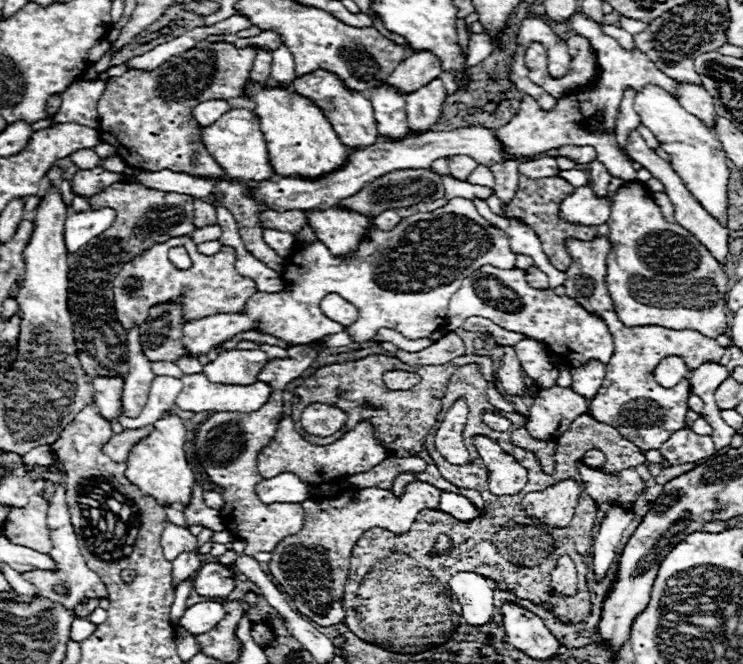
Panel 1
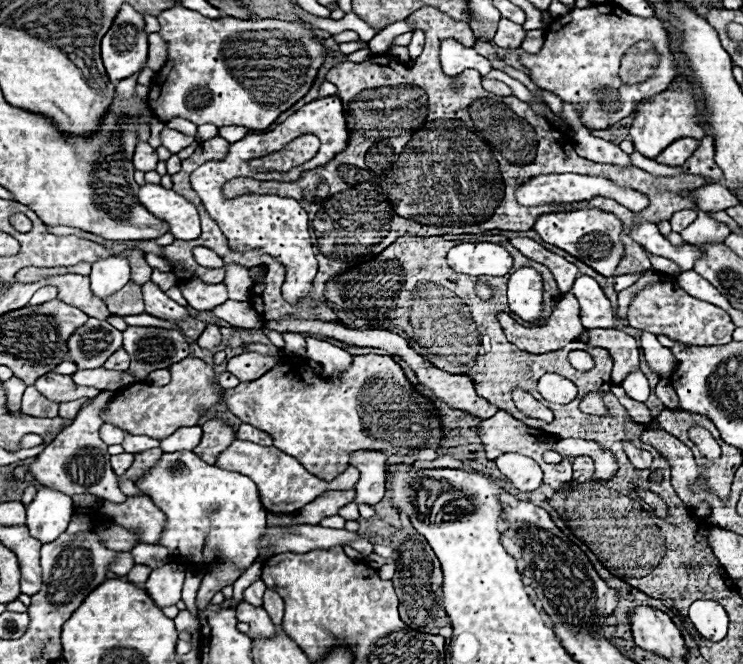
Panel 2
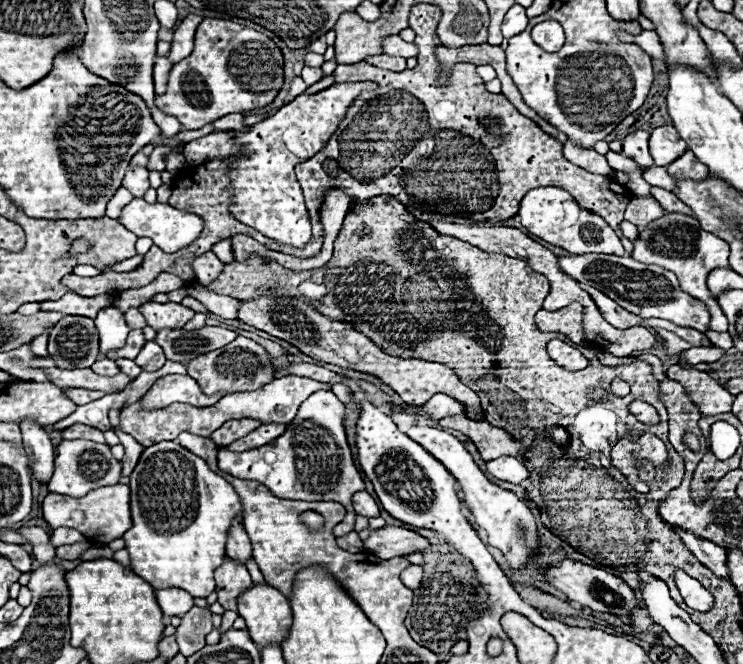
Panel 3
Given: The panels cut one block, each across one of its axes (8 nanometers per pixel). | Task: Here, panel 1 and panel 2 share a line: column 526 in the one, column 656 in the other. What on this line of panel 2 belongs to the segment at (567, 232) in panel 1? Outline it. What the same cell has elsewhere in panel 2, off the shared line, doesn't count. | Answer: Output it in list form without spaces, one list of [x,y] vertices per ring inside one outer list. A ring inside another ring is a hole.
[[[434,6],[420,8],[406,20],[416,24],[416,28],[422,28],[425,34],[422,54],[412,68],[406,68],[402,64],[390,68],[366,60],[360,64],[342,62],[326,74],[326,80],[338,86],[338,94],[344,102],[348,132],[358,134],[354,136],[358,144],[350,144],[344,152],[340,152],[340,156],[330,160],[330,164],[316,170],[322,182],[328,184],[328,196],[320,202],[306,202],[306,212],[310,216],[310,224],[314,224],[314,236],[318,238],[318,260],[322,262],[318,266],[314,292],[310,298],[306,298],[298,306],[286,304],[280,294],[280,286],[284,282],[282,264],[262,252],[232,252],[226,236],[208,216],[202,200],[192,190],[190,174],[198,166],[210,160],[226,158],[230,144],[220,136],[200,142],[192,156],[181,162],[180,171],[172,175],[173,190],[196,204],[202,220],[202,234],[190,242],[176,240],[174,244],[164,248],[162,258],[168,260],[168,264],[172,264],[174,268],[182,270],[186,278],[198,276],[208,284],[222,283],[225,279],[225,267],[202,268],[196,264],[192,258],[192,250],[196,246],[214,250],[224,260],[224,264],[239,264],[246,268],[266,264],[268,274],[264,282],[254,288],[254,296],[250,296],[250,304],[258,312],[262,322],[280,320],[286,316],[340,322],[336,312],[332,312],[332,308],[326,304],[326,282],[356,266],[356,260],[366,262],[376,258],[384,248],[396,242],[396,238],[480,234],[496,228],[514,232],[532,230],[538,216],[548,214],[548,210],[546,206],[518,204],[516,188],[534,176],[551,173],[606,176],[616,184],[634,188],[650,198],[650,206],[638,212],[638,218],[652,224],[670,220],[670,216],[682,208],[698,208],[694,198],[686,196],[686,192],[712,184],[712,180],[708,178],[694,174],[656,178],[634,166],[618,170],[616,164],[598,164],[586,160],[574,152],[572,140],[566,134],[554,130],[550,122],[536,116],[526,102],[518,100],[516,96],[504,98],[486,92],[480,84],[480,74],[474,70],[460,74],[464,78],[464,88],[456,94],[450,88],[452,78],[446,76],[438,66],[440,42],[446,38],[456,38],[466,46],[474,46],[476,36],[472,34],[470,26],[446,16]],[[420,92],[424,92],[424,96],[420,96]],[[422,98],[426,98],[426,108],[408,106],[418,102],[424,104]],[[408,108],[414,108],[414,112],[426,112],[424,120],[418,120],[418,124],[408,124]],[[368,132],[374,132],[378,140],[386,144],[378,144],[378,140],[374,140],[374,136],[368,136]],[[410,134],[414,134],[416,138],[416,144],[412,148]],[[420,138],[438,140],[442,144],[418,144]],[[386,156],[390,158],[382,164],[380,158],[386,160]]]

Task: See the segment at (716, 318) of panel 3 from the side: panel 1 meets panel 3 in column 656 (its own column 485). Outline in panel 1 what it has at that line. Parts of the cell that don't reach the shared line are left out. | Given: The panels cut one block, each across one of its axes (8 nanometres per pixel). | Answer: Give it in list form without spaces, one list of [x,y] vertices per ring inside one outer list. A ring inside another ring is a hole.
[[[452,198],[446,206],[434,212],[412,214],[410,222],[400,222],[392,232],[382,232],[372,224],[370,236],[360,244],[360,250],[350,256],[332,256],[330,250],[322,242],[314,242],[310,246],[298,246],[282,270],[282,278],[286,282],[284,292],[256,292],[252,300],[246,302],[246,310],[240,314],[238,312],[236,314],[214,314],[214,316],[196,320],[196,322],[186,322],[184,324],[184,346],[194,354],[208,354],[214,346],[232,338],[234,334],[252,330],[254,322],[260,322],[256,326],[258,332],[276,336],[288,342],[290,346],[318,342],[328,334],[336,334],[344,330],[342,324],[322,316],[320,300],[326,294],[338,294],[356,306],[358,318],[348,328],[348,334],[352,336],[354,342],[372,340],[380,328],[392,328],[396,332],[402,332],[410,340],[418,340],[418,338],[430,336],[440,326],[444,326],[446,316],[448,316],[450,296],[460,288],[464,278],[468,278],[474,270],[486,264],[502,268],[502,270],[510,270],[514,268],[514,258],[516,256],[508,246],[506,232],[494,228],[486,218],[482,218],[470,200]]]

